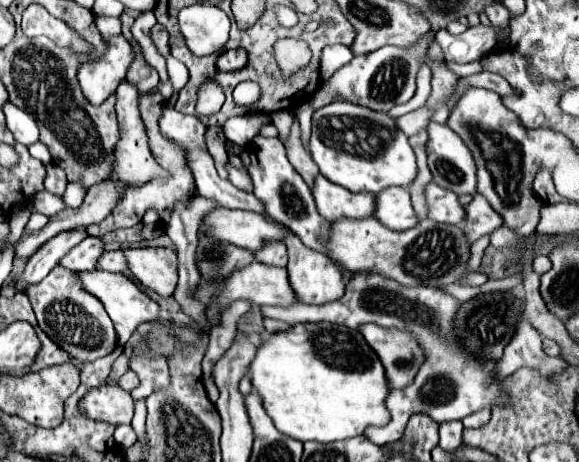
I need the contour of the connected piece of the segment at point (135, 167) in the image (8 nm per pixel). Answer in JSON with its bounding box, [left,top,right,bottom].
[16,81,168,259]

